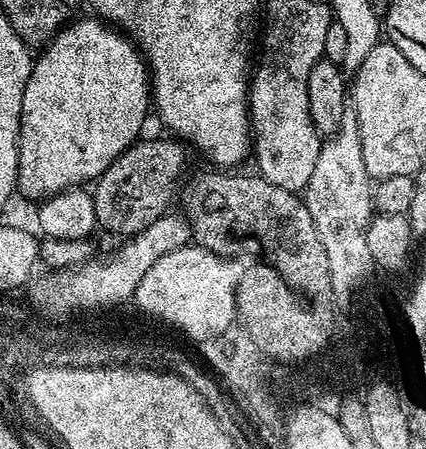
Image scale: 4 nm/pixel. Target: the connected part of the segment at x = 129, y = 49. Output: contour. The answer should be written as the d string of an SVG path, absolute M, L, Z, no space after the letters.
M98 17L68 22L55 34L31 65L31 76L21 99L19 118L18 194L34 201L59 191L94 184L121 153L144 134L147 107L152 106L149 68L138 46L124 32Z

